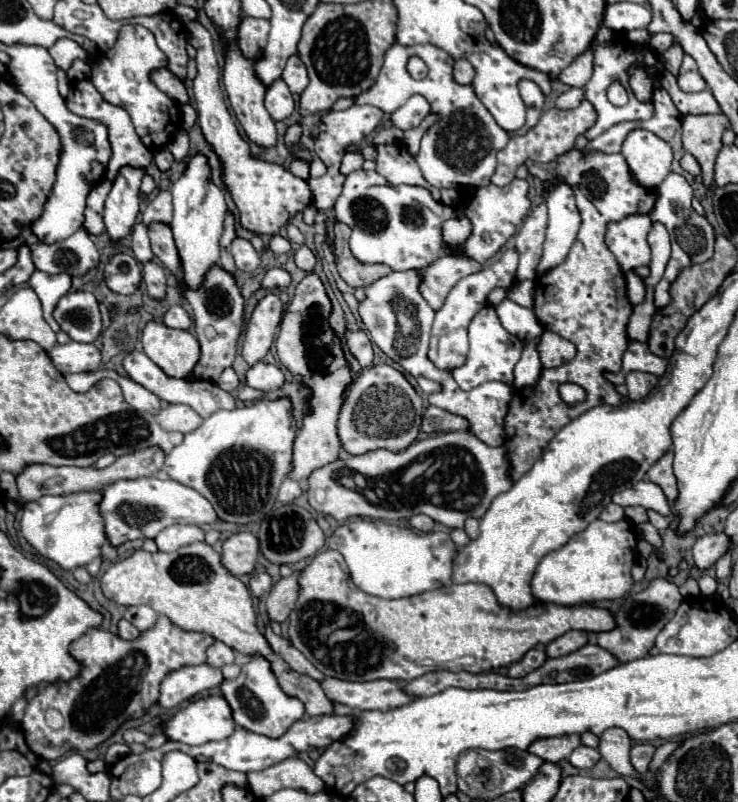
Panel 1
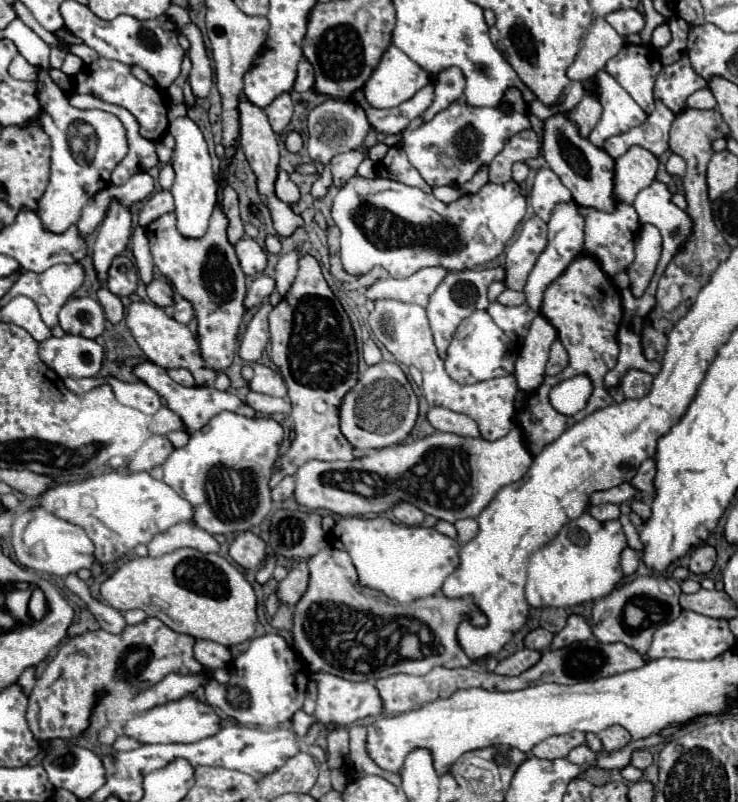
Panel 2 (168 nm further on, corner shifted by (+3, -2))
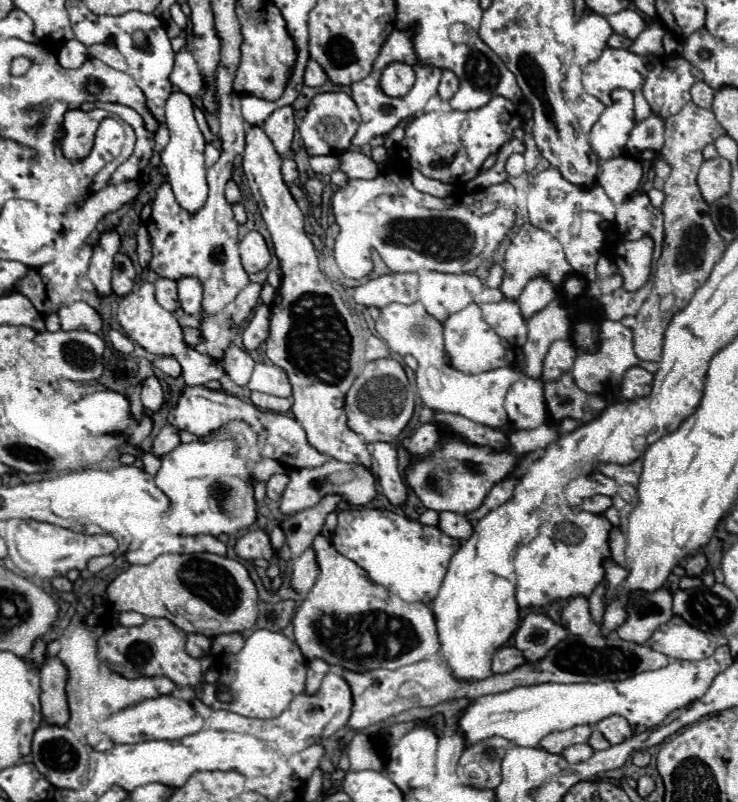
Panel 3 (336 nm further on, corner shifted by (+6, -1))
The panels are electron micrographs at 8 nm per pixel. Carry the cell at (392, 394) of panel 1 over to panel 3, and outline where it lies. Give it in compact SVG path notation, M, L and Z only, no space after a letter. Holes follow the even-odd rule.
M390 357L370 361L346 395L348 427L356 435L360 435L366 443L394 441L402 433L402 429L408 425L412 413L414 413L412 387L408 387L408 379L402 365Z

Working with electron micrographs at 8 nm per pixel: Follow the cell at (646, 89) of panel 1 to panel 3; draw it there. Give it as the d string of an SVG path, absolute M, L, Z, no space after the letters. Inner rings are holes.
M606 49L600 59L596 59L596 63L590 63L588 67L584 67L584 73L582 73L582 85L584 85L584 91L594 95L596 99L600 99L604 105L610 103L610 91L616 89L616 87L622 87L622 89L630 89L632 95L634 95L634 111L636 111L636 121L642 121L646 119L652 109L648 107L644 95L642 95L642 85L644 85L644 79L650 71L650 63L646 57L642 55L636 55L632 53L630 49Z

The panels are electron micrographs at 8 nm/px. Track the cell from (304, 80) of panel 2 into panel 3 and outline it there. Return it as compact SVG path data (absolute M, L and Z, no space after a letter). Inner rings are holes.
M310 59L308 65L306 65L306 71L304 71L304 85L308 85L308 87L320 87L324 81L326 81L326 75L324 75L322 67L316 61Z

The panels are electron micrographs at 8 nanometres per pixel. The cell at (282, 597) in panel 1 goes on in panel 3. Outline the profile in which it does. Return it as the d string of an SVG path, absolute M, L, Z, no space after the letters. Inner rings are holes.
M308 549L304 555L294 559L292 563L292 575L290 575L290 587L296 593L308 593L312 589L312 583L316 583L318 567L316 567L316 557L314 551Z

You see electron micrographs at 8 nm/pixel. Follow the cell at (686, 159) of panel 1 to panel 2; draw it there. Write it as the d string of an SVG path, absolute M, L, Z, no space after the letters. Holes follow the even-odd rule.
M671 154L671 158L667 160L667 172L671 176L683 176L685 174L685 160L677 154Z

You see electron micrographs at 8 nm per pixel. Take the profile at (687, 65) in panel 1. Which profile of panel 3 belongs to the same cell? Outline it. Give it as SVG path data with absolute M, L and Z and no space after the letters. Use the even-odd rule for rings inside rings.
M662 57L648 73L642 93L652 111L666 119L690 101L690 87L696 81L702 81L702 75L684 57Z

